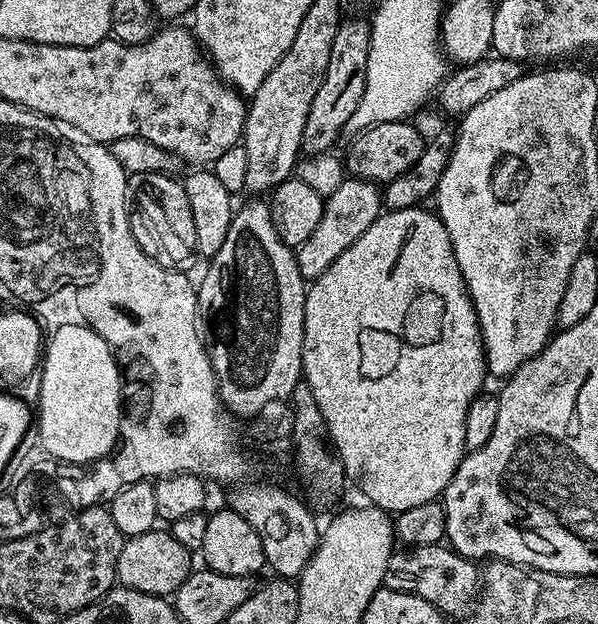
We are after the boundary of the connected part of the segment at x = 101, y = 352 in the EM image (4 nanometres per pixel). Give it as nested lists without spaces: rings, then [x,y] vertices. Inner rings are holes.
[[[60,326],[49,336],[38,384],[40,425],[36,430],[41,435],[44,449],[53,457],[53,460],[66,461],[65,464],[68,465],[83,465],[110,455],[118,442],[119,425],[123,416],[124,381],[113,348],[100,334],[91,327]]]

